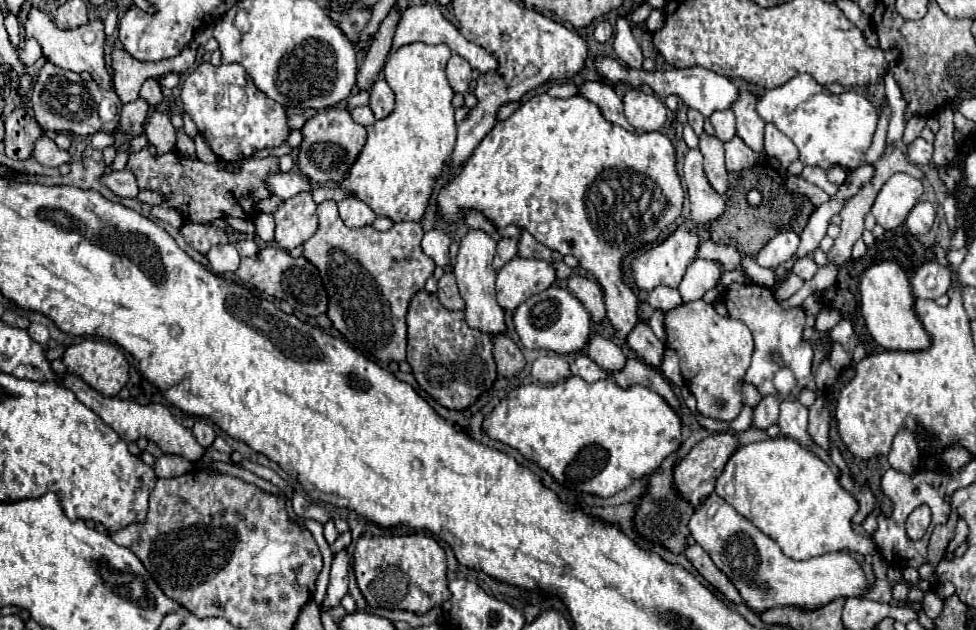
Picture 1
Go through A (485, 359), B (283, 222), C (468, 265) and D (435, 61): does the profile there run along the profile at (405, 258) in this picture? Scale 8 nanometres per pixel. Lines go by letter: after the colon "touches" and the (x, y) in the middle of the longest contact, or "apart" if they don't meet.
A: touches (406, 323)
B: touches (317, 225)
C: apart
D: touches (407, 220)

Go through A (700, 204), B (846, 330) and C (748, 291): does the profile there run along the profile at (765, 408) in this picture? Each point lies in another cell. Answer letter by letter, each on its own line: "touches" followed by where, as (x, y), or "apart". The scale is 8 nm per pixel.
A: apart
B: apart
C: touches (769, 394)

